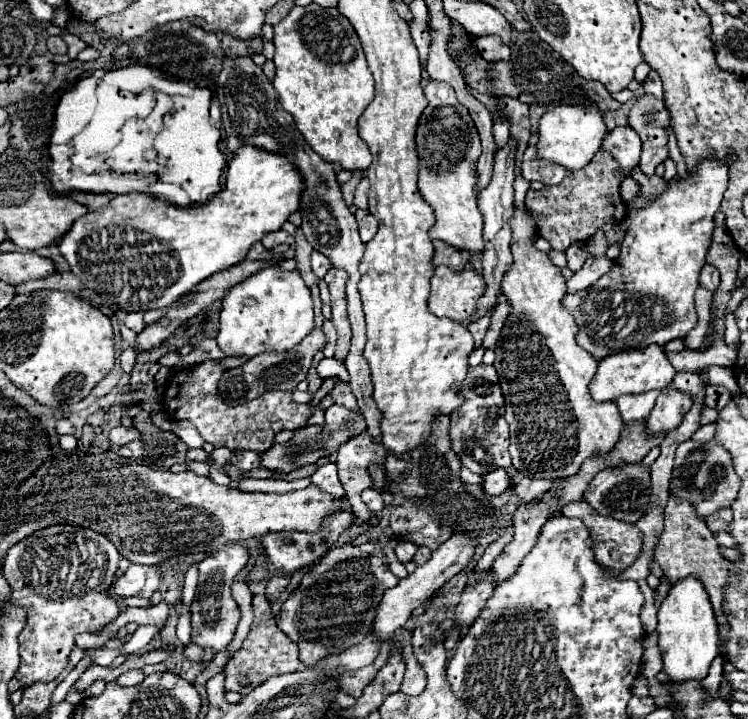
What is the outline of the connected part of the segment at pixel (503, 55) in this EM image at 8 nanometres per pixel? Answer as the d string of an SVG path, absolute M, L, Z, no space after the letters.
M494 36L478 38L476 48L478 48L480 56L488 62L492 62L492 60L510 60L510 48L504 46L500 40L494 40Z

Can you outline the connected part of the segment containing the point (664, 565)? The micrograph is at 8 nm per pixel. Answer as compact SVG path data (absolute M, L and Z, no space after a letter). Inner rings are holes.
M672 498L668 500L664 508L664 530L654 548L654 556L662 572L670 580L670 584L676 584L688 576L694 576L704 584L704 590L710 596L710 602L720 626L720 634L726 636L730 632L730 626L726 624L726 614L722 612L722 606L724 606L724 590L726 590L726 584L730 582L732 562L720 554L720 544L716 542L714 534L706 528L704 520L698 520L694 516L694 508L690 508L690 504L672 500Z

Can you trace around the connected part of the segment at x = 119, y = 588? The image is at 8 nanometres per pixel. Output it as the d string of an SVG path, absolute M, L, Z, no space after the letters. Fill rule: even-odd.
M130 564L126 574L110 588L112 598L118 596L140 596L140 598L150 598L162 580L162 572L158 566L142 566L142 564Z

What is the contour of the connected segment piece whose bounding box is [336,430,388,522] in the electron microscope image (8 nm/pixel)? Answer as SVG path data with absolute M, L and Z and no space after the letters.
M368 430L360 432L354 438L340 444L340 448L336 452L338 474L340 474L340 482L346 490L346 500L350 500L352 512L366 522L372 518L372 512L362 504L362 498L360 498L362 490L366 490L372 484L366 468L370 464L376 464L378 468L386 470L386 466L384 466L386 458L388 458L388 450L380 442L372 440Z

